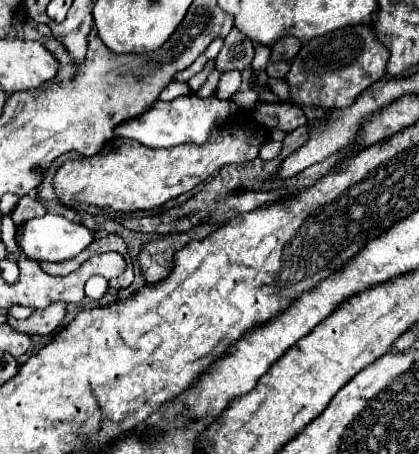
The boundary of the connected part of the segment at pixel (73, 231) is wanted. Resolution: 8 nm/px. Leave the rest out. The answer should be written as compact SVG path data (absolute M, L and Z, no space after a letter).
M45 213L39 219L31 219L27 223L23 223L21 227L17 227L17 243L21 247L21 251L29 257L29 259L43 259L43 261L67 261L73 259L75 255L79 255L87 245L91 245L95 239L95 233L91 229L87 229L85 225L73 223L61 215L53 215L53 213Z

